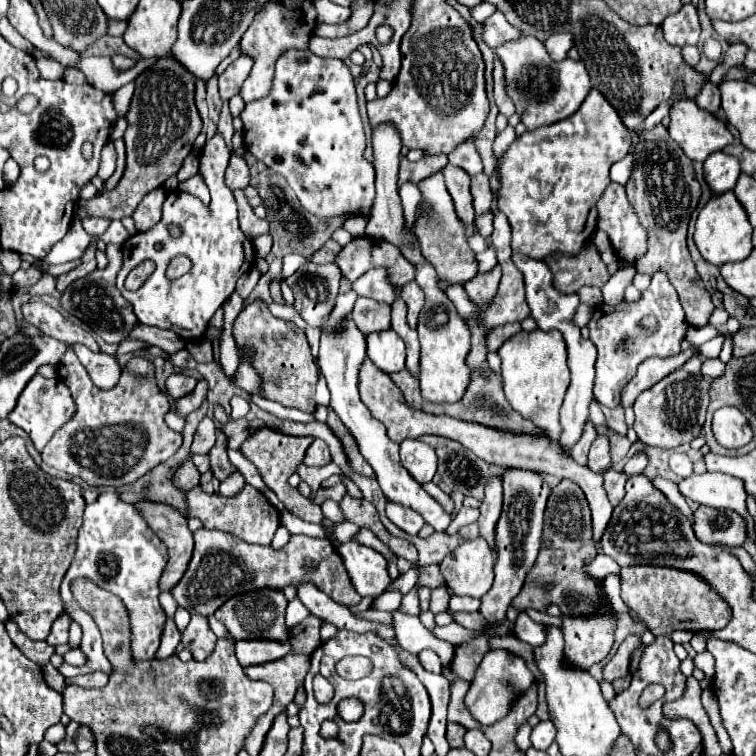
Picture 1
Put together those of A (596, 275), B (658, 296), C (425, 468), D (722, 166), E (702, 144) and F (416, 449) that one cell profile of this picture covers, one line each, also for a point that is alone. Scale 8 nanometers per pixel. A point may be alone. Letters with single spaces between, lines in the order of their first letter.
A
B
C F
D
E

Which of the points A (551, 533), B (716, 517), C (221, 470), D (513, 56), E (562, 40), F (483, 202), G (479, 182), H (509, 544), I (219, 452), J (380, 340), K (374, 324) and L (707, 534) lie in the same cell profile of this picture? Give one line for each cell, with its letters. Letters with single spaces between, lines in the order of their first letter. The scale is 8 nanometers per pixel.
A
B L
C I
D
E
F G
H
J
K

